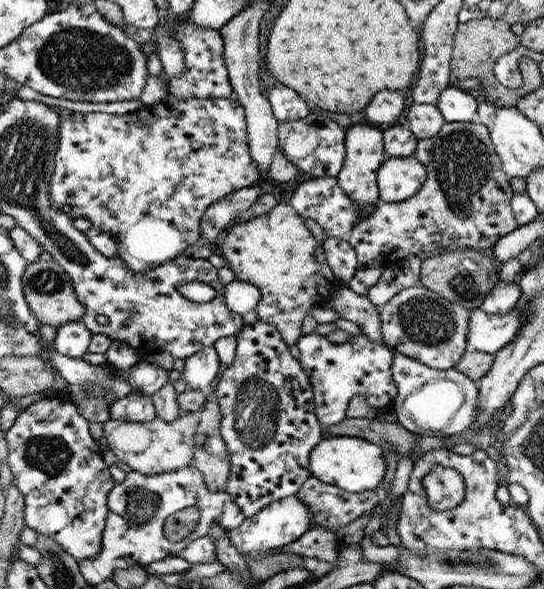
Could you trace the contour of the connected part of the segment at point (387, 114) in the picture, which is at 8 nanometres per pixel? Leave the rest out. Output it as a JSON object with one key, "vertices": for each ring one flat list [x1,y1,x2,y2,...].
{"vertices":[[380,91,366,107,366,117,374,124,396,124,406,105,404,95,398,91]]}

